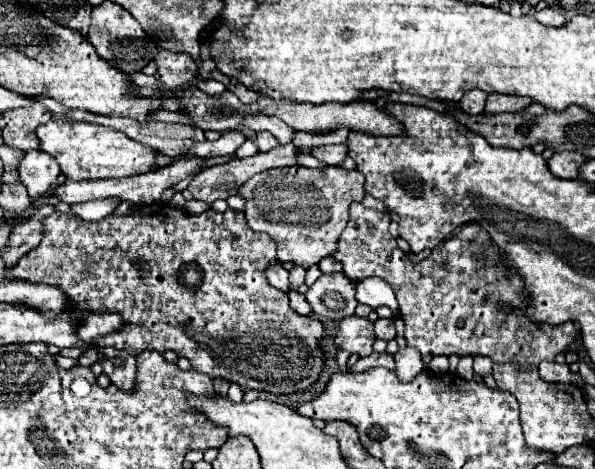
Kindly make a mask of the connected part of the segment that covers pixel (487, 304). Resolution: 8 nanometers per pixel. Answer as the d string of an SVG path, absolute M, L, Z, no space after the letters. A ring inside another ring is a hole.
M352 203L350 221L332 257L344 265L348 279L360 281L376 275L394 289L400 315L406 323L406 341L422 353L424 363L430 363L436 355L486 355L496 363L518 361L538 365L544 359L554 361L574 341L578 333L574 323L532 323L522 311L506 313L496 307L496 303L524 303L524 283L516 269L502 263L500 253L496 253L496 247L480 225L466 225L458 235L434 247L432 255L420 263L412 263L398 249L396 239L388 233L388 225L390 217L386 213ZM458 319L464 319L462 329L456 327Z

